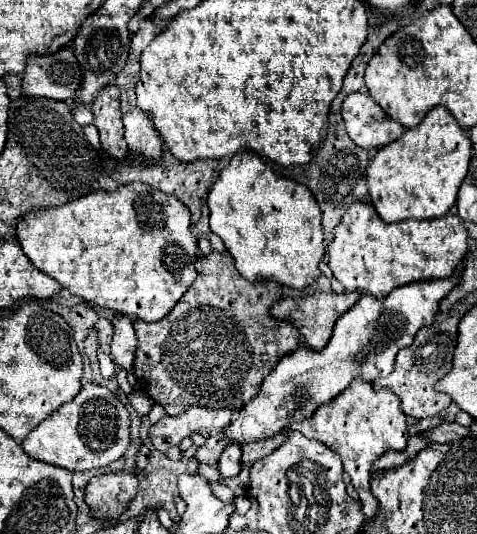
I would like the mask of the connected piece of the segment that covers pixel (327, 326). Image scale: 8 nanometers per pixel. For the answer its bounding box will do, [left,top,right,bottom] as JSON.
[272,290,360,350]

